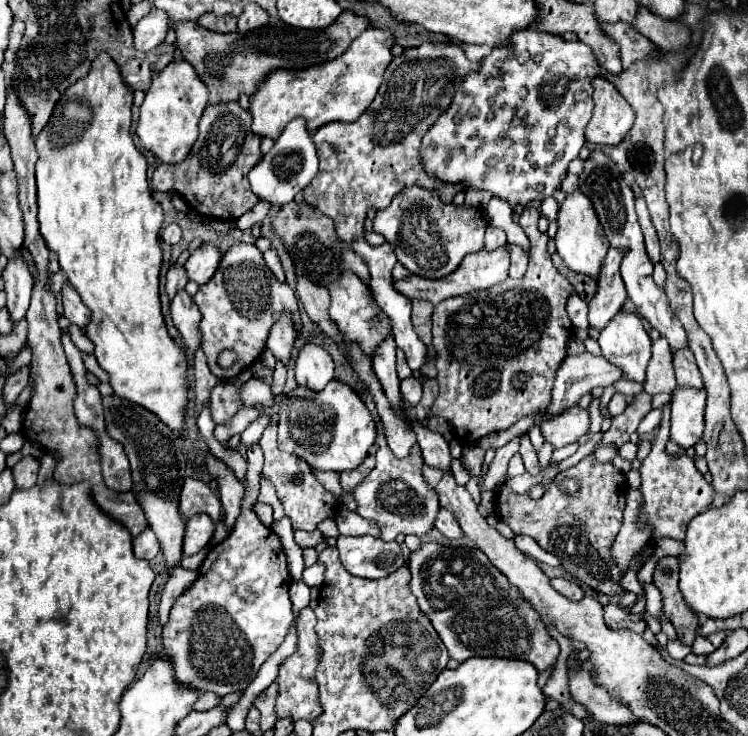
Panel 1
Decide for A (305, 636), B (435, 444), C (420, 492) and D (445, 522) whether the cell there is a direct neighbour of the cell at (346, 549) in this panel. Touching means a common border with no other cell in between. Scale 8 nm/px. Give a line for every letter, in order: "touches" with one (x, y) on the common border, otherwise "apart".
A: apart
B: apart
C: touches (386, 540)
D: apart

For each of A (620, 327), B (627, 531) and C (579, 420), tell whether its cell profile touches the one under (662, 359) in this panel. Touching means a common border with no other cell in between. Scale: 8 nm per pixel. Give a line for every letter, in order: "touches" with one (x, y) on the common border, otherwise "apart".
A: touches (648, 361)
B: apart
C: apart

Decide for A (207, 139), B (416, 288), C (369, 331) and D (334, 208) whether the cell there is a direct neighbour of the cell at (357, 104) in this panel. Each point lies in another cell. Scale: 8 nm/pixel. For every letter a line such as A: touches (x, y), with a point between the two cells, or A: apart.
A: touches (251, 125)
B: apart
C: apart
D: touches (368, 104)

